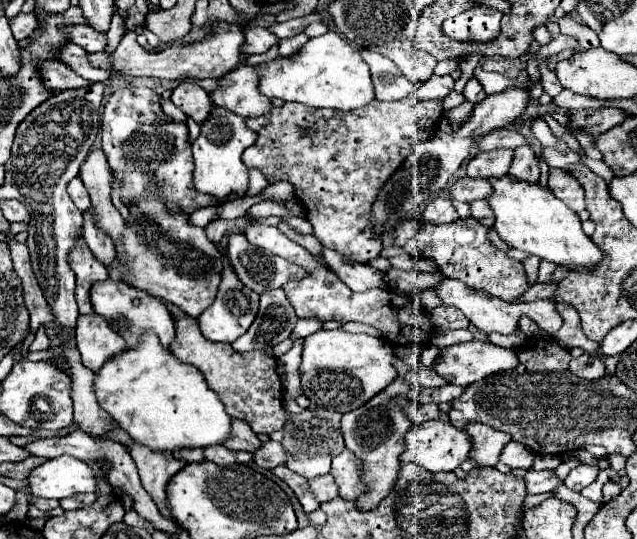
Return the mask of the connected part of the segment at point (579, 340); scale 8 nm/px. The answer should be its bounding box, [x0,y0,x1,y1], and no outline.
[553,304,605,358]

